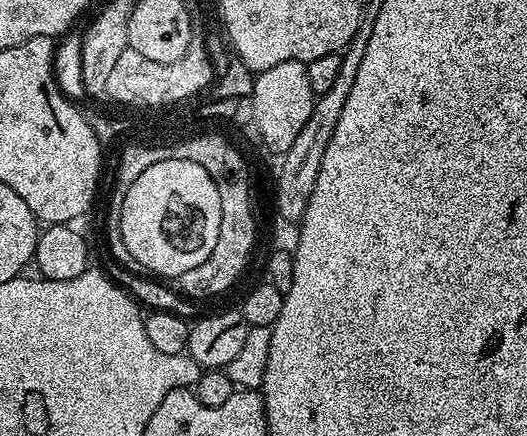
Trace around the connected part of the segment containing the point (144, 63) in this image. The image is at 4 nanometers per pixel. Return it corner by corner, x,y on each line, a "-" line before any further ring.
192,38
189,49
185,49
185,57
172,63
149,61
149,57
141,57
137,49
127,46
125,53
121,53
121,57
113,65
108,84
111,94
117,99
132,103
162,103
174,95
188,97
198,91
206,92
212,85
213,71
211,73
211,59
203,44
202,38

